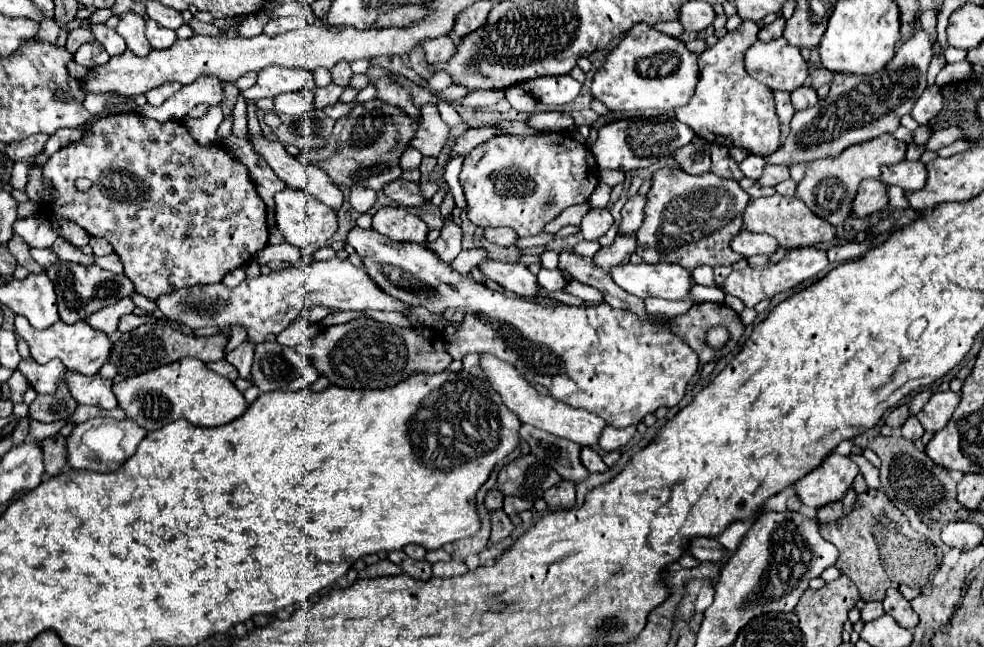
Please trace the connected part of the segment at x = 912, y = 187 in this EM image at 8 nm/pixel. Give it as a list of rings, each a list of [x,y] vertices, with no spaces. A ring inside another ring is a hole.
[[[902,161],[900,165],[882,167],[880,179],[886,185],[898,185],[904,191],[916,191],[926,183],[926,165],[922,161]]]

